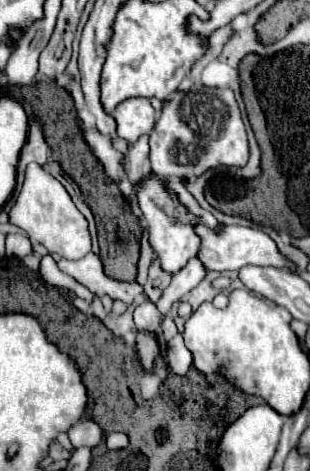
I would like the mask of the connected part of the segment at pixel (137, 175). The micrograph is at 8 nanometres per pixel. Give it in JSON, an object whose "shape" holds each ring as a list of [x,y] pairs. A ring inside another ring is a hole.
{"shape":[[[141,135],[129,149],[129,181],[139,183],[149,171],[149,135]]]}

